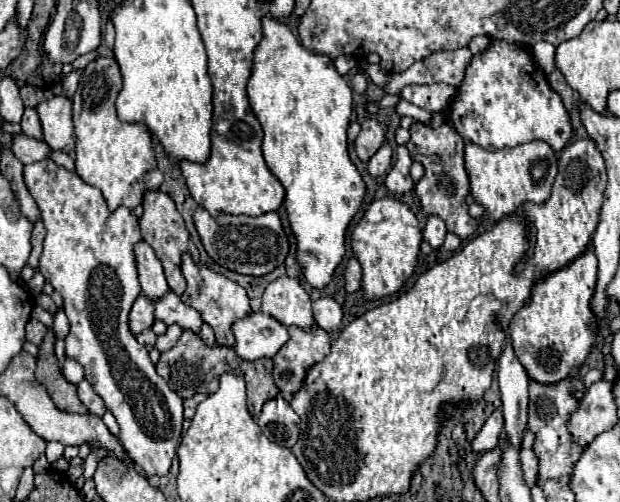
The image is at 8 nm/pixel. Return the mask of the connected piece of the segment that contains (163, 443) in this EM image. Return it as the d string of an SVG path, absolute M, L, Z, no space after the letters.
M47 159L47 161L37 161L37 163L31 163L31 165L25 165L25 167L23 167L23 179L25 179L25 185L27 185L29 193L33 195L33 199L37 201L37 205L39 205L39 209L41 209L41 219L43 219L43 225L45 225L45 231L47 231L45 241L43 241L43 255L41 255L41 259L39 259L39 271L41 271L43 277L45 277L45 279L55 287L55 291L61 293L61 297L63 297L63 311L65 311L65 315L69 317L69 323L71 323L71 331L69 331L69 335L65 337L67 355L73 357L75 361L79 361L79 363L83 365L83 369L85 369L85 379L93 385L95 393L105 401L107 409L115 415L115 419L117 419L117 423L119 423L119 427L121 427L119 441L123 443L123 447L125 447L125 451L129 453L129 457L133 459L133 463L135 463L141 471L145 471L145 475L159 475L159 477L163 477L163 475L167 475L167 471L169 471L169 467L171 467L171 463L173 463L173 457L175 457L177 445L179 445L179 441L181 441L183 399L181 399L175 391L169 389L167 381L165 381L161 375L157 375L155 365L153 365L151 359L149 359L149 351L147 351L141 343L137 343L135 335L129 331L129 325L127 325L127 317L129 317L131 305L133 305L133 301L135 301L135 299L139 297L139 293L141 293L139 279L137 279L135 253L133 253L133 245L135 245L137 241L141 241L139 219L137 219L137 217L133 215L133 211L127 209L127 207L119 207L119 209L115 209L115 211L111 213L109 207L107 207L107 203L105 203L105 199L103 199L103 195L101 195L101 191L99 191L97 187L87 185L87 183L77 175L77 173L59 167L59 165L57 165L55 161L51 161L51 159Z

